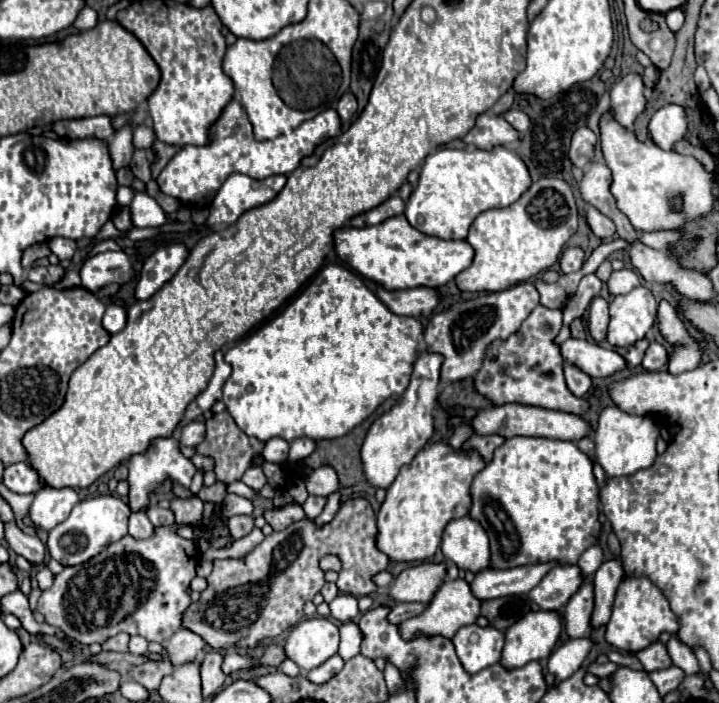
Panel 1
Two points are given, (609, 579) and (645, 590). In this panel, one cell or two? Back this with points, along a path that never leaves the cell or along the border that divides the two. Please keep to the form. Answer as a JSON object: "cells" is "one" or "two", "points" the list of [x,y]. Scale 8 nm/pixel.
{"cells":"two","points":[[605,626],[609,622],[612,613],[612,606],[616,597],[617,589],[619,588],[621,581],[626,577],[626,575]]}

